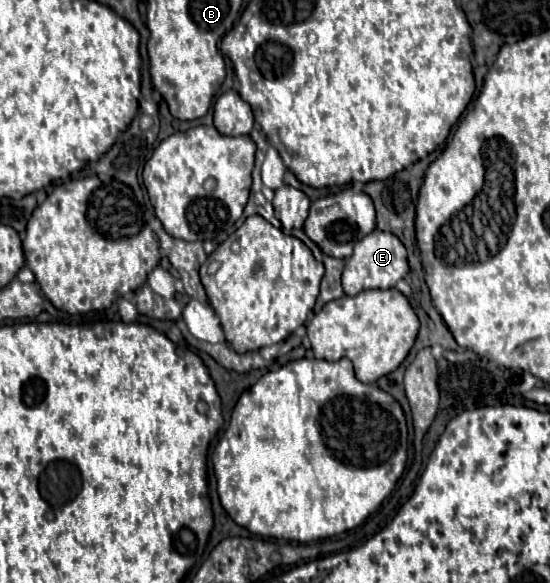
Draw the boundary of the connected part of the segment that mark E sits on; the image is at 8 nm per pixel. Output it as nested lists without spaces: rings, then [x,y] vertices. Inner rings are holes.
[[[374,228],[368,236],[364,236],[354,244],[354,254],[344,264],[342,288],[348,296],[356,296],[358,292],[370,290],[370,288],[380,288],[380,290],[394,288],[408,274],[408,270],[410,266],[406,260],[406,248],[398,240],[398,236],[394,236],[392,232]]]

